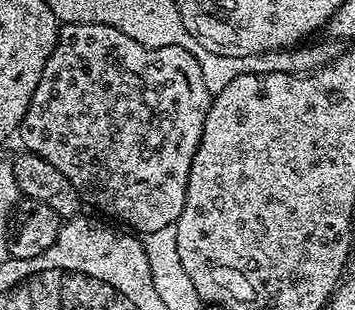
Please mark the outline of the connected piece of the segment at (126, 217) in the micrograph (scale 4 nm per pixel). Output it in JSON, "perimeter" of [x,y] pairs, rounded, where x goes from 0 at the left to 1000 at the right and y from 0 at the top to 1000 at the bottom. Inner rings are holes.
{"perimeter":[[[183,74],[166,90],[166,116],[155,135],[149,171],[138,197],[127,197],[127,223],[115,235],[115,261],[104,261],[104,287],[82,326],[82,352],[65,381],[48,435],[65,445],[62,471],[87,487],[104,506],[138,519],[206,584],[206,597],[223,613],[225,632],[259,642],[279,655],[279,668],[315,710],[355,726],[372,748],[417,758],[442,739],[490,732],[496,713],[510,700],[510,674],[521,674],[521,623],[532,597],[532,558],[544,532],[544,506],[561,477],[561,458],[577,416],[577,377],[594,348],[600,297],[577,287],[577,248],[566,248],[566,210],[532,171],[507,152],[411,152],[375,119],[341,106],[341,94],[310,87],[296,74]]]}

